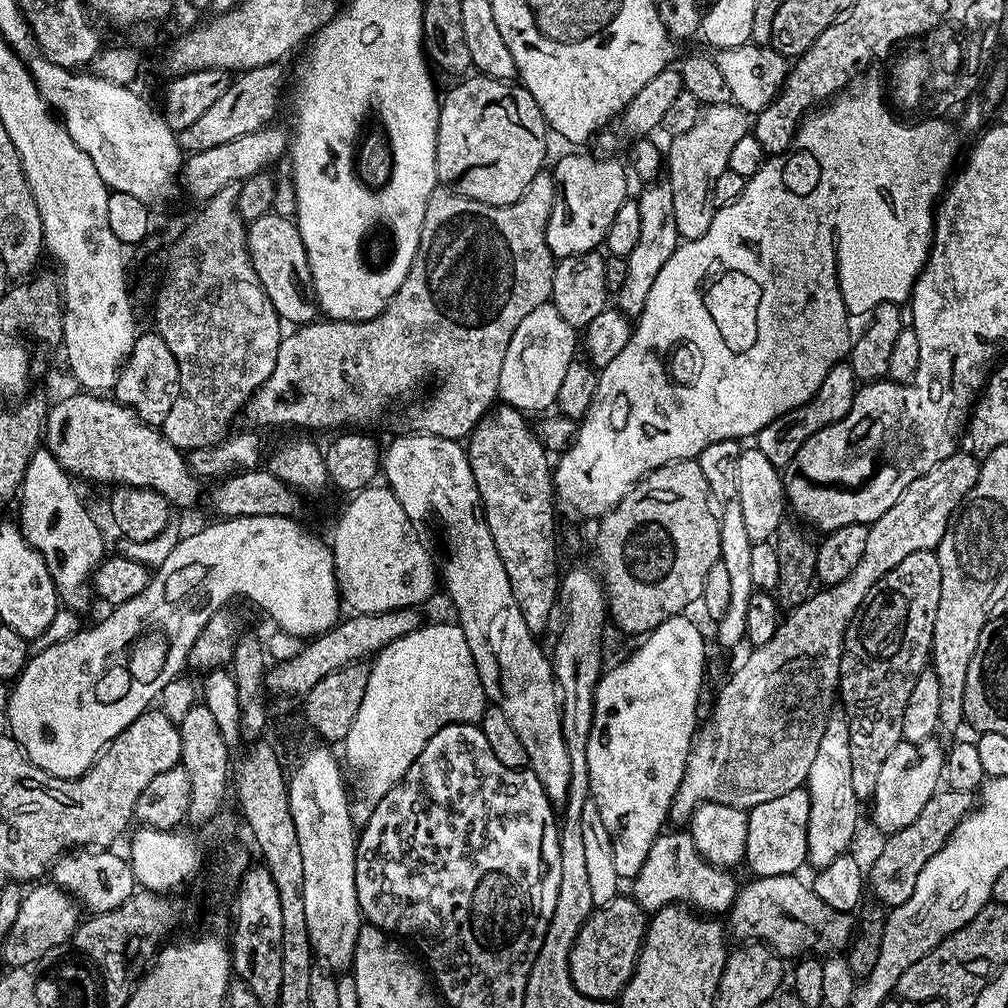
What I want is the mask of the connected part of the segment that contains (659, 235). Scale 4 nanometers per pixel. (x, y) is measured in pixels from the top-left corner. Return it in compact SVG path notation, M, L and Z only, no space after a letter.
M652 182L642 187L644 189L635 197L638 202L638 215L641 216L638 242L627 256L627 275L622 288L614 294L615 307L629 318L640 317L646 306L646 298L654 286L654 278L658 278L658 270L666 266L670 254L674 254L674 250L682 242L678 225L674 222L674 194L670 194L667 182L658 183Z

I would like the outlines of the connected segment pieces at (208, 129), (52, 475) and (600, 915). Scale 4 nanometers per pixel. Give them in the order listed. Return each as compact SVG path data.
M283 63L267 64L241 72L229 83L226 94L214 101L210 110L204 111L193 124L186 126L178 134L180 151L184 154L210 150L210 146L222 146L233 138L242 138L242 134L254 134L254 130L267 128L276 116L276 107L280 104L280 95L284 92Z
M47 447L37 448L28 459L24 480L20 483L18 527L28 539L28 544L46 562L56 583L56 594L69 609L80 610L88 604L90 581L100 561L105 559L104 536L96 520L84 509L80 492L75 488L73 477L64 471Z
M617 894L609 904L596 908L589 916L570 950L570 978L586 998L615 1001L630 982L636 969L649 917L631 895Z

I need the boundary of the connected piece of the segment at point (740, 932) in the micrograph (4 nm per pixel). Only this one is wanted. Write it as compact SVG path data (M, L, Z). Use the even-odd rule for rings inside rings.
M793 874L791 876L757 876L755 878L749 879L749 884L739 889L736 894L736 901L732 904L731 912L727 913L726 924L730 929L731 935L737 936L737 941L740 942L763 942L776 953L777 956L781 958L789 958L788 956L794 956L793 958L803 957L805 954L811 954L813 957L817 958L827 958L833 954L840 954L845 951L852 943L854 935L854 916L850 912L839 912L834 910L834 906L826 906L826 902L822 902L822 898L818 898L818 894L814 894L814 890L804 881L800 881L801 877L799 875Z

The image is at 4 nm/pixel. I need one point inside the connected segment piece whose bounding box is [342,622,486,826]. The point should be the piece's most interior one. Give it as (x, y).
(423, 682)

